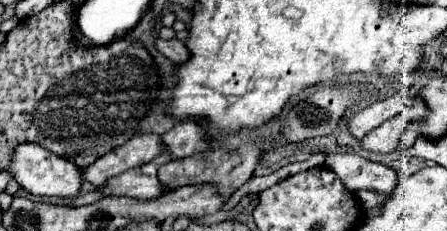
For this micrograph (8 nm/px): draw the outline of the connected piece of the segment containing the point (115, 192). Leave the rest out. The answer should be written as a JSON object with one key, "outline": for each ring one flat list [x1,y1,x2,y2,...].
{"outline":[[166,154,156,156,156,160,150,160,148,164,140,168,132,168,128,172,122,172,120,176,112,176,102,186,104,196,128,196,136,200,150,200,156,196,166,194,166,188,158,182,156,172,162,164,166,164,170,158]]}

